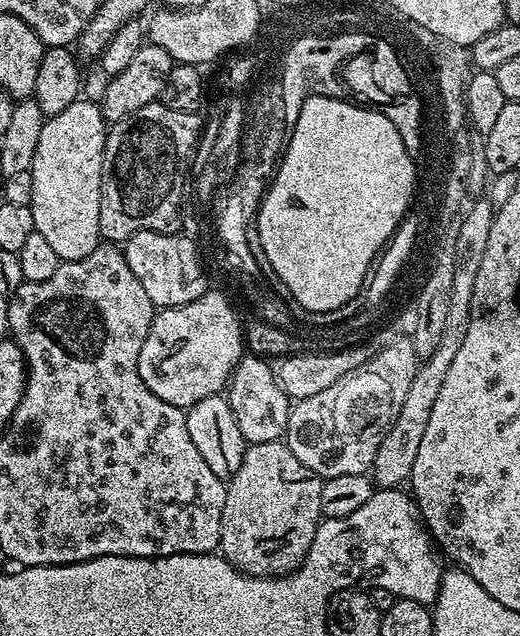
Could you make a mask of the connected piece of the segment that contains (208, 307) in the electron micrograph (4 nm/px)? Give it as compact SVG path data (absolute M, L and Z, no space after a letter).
M208 290L200 298L188 302L184 306L163 308L155 315L152 326L148 330L148 338L144 338L144 346L140 350L140 378L144 378L144 386L156 394L156 398L164 398L172 406L189 410L200 398L219 395L229 385L238 361L244 355L244 324L234 313L230 300L222 292Z

